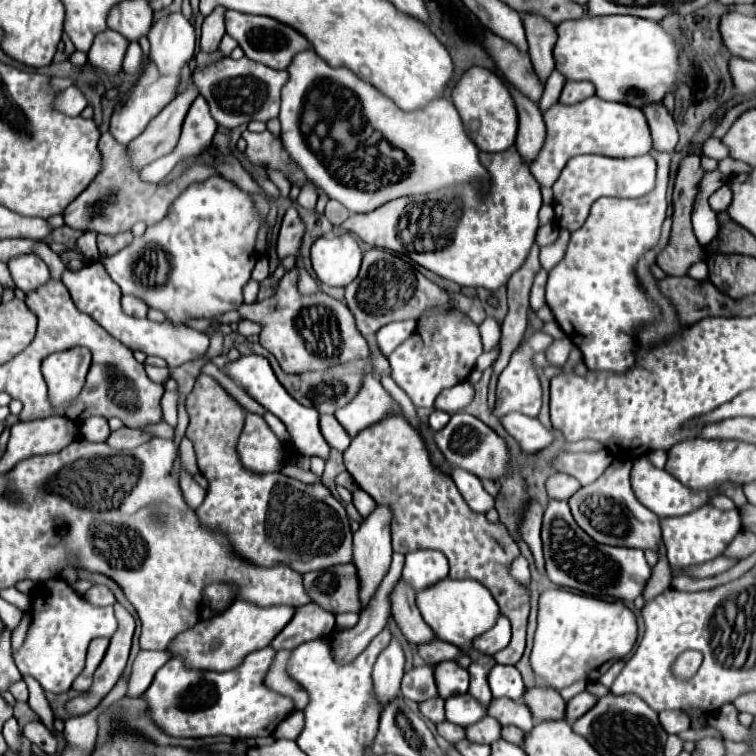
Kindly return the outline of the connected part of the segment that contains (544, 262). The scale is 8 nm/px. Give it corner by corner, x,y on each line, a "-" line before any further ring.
561,230
559,240
555,242
555,246
549,246
549,248
543,248
543,250
541,250
539,260
541,260
541,268
543,268
543,270
549,272
549,270
563,258
567,240
569,240
569,230

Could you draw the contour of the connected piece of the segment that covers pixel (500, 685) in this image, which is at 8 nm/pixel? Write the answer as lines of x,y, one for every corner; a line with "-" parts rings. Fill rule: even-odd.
495,664
489,672
489,688
493,698
511,698
521,700
525,694
525,684
515,666

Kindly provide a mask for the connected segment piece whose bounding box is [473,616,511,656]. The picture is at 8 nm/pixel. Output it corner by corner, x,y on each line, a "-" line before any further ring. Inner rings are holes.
499,616
493,630
487,630
485,636
481,634
479,638
475,638
473,646
477,650
481,650
483,654
493,656
499,650
503,650
509,644
509,640
511,640
511,624
509,624
509,620
505,616

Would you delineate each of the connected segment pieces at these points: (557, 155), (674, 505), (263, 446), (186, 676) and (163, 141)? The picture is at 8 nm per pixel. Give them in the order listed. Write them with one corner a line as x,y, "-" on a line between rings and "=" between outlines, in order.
591,96
571,106
555,102
547,112
543,112
543,118
547,124
547,142
545,150
541,150
541,158
537,158
531,168
531,174
541,186
553,186
563,166
573,156
603,154
611,158
635,158
649,154
653,148
651,130
641,110
633,110
631,106
617,102
607,102
597,96
=
639,458
635,464
633,464
633,470
631,470
631,484
633,484
633,490
639,498
639,502
643,506
647,506
651,512
655,512
657,516
683,516
683,514
689,514
697,508
701,508
703,504
707,504
713,496
717,494
725,494
729,496
737,506
743,506
747,500
745,500
745,494
743,494
743,486
739,484
733,484
733,482
725,482
721,484
719,488
715,490
703,490
703,492
697,492
697,490
691,490
687,486
683,486
675,476
671,476
669,472
665,470
657,470
655,466
649,464
647,458
=
245,412
245,426
241,430
237,452
245,468
256,473
281,470
283,454
281,442
259,414
=
263,648
245,656
241,666
227,672
193,670
185,666
181,656
173,656
153,678
143,694
147,700
151,720
161,732
175,738
205,738
205,736
231,736
257,738
271,736
275,726
293,712
291,698
271,692
263,684
263,676
275,656
273,648
=
191,80
191,84
149,122
145,132
129,144
129,156
133,158
133,166
143,168
145,164
169,154
177,146
183,120
197,96
199,90

